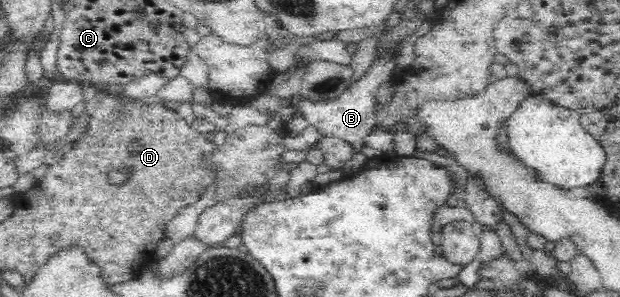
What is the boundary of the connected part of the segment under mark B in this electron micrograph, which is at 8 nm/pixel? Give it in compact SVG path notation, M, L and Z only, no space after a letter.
M400 45L394 46L394 48L389 48L383 53L376 54L368 70L359 79L353 80L350 86L333 100L318 101L302 97L293 104L296 113L308 121L310 126L316 126L323 137L338 137L352 145L356 154L354 154L354 158L347 160L341 168L341 171L347 175L359 172L361 166L369 160L368 156L360 152L360 150L364 145L364 137L370 134L370 131L376 126L376 90L382 84L389 82L390 77L393 76L394 70L398 66L398 61L396 60L400 56L400 48Z

